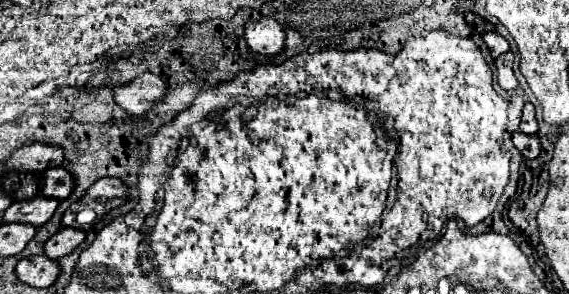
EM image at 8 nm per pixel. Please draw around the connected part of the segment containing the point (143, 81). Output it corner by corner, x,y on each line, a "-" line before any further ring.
143,73
129,83
115,85
113,99
129,115
143,115
153,107
157,99
161,99
165,89
167,89
167,83
161,77
153,73

